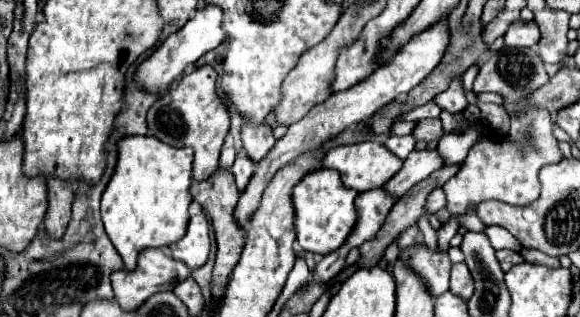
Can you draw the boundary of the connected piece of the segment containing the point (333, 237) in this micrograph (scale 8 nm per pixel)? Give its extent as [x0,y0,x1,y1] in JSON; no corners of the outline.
[292,169,358,255]

